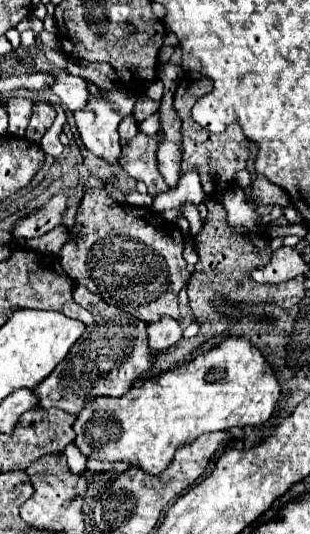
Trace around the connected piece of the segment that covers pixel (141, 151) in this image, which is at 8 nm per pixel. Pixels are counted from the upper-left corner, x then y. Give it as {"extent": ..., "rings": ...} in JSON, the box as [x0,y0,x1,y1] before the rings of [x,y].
{"extent":[120,132,170,194],"rings":[[[162,132],[156,134],[156,138],[148,138],[146,134],[140,134],[128,142],[128,146],[122,148],[122,160],[120,166],[136,180],[142,180],[148,186],[148,194],[162,194],[170,190],[166,182],[162,180],[162,174],[158,174],[158,160],[156,150],[160,146]]]}

